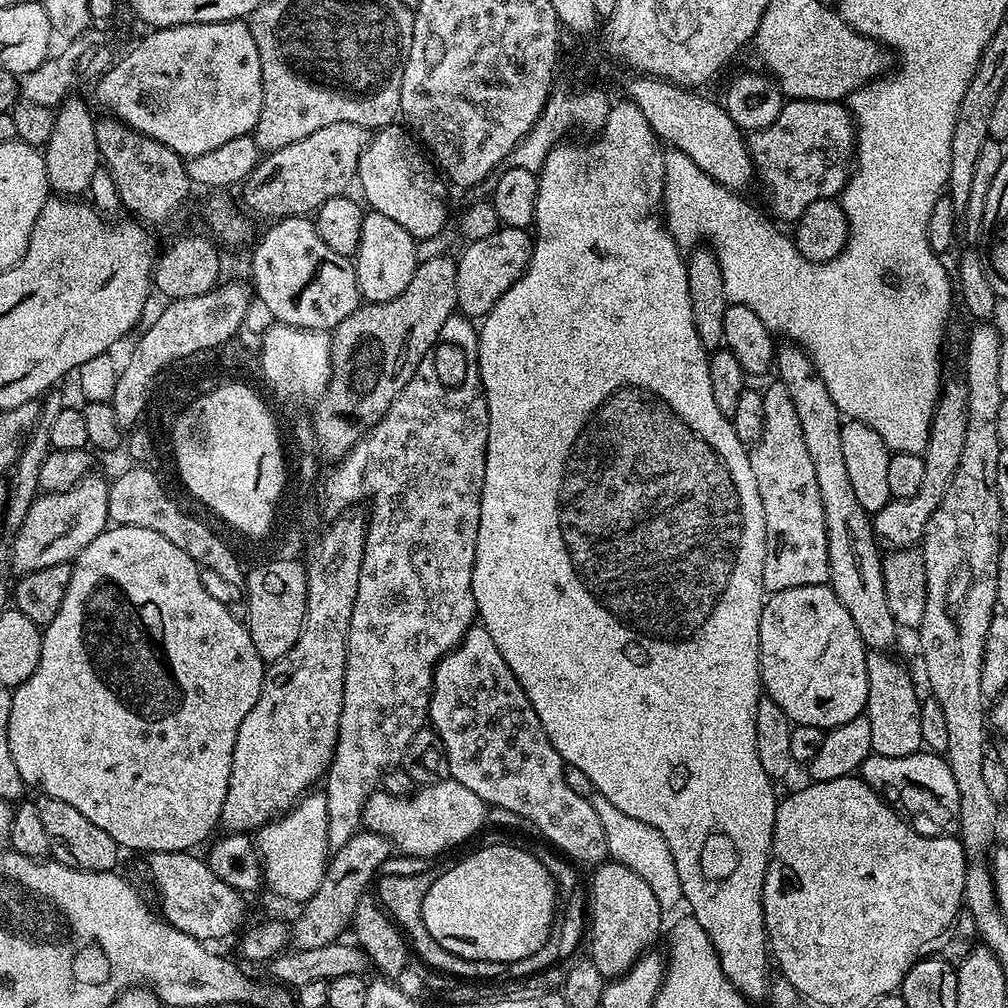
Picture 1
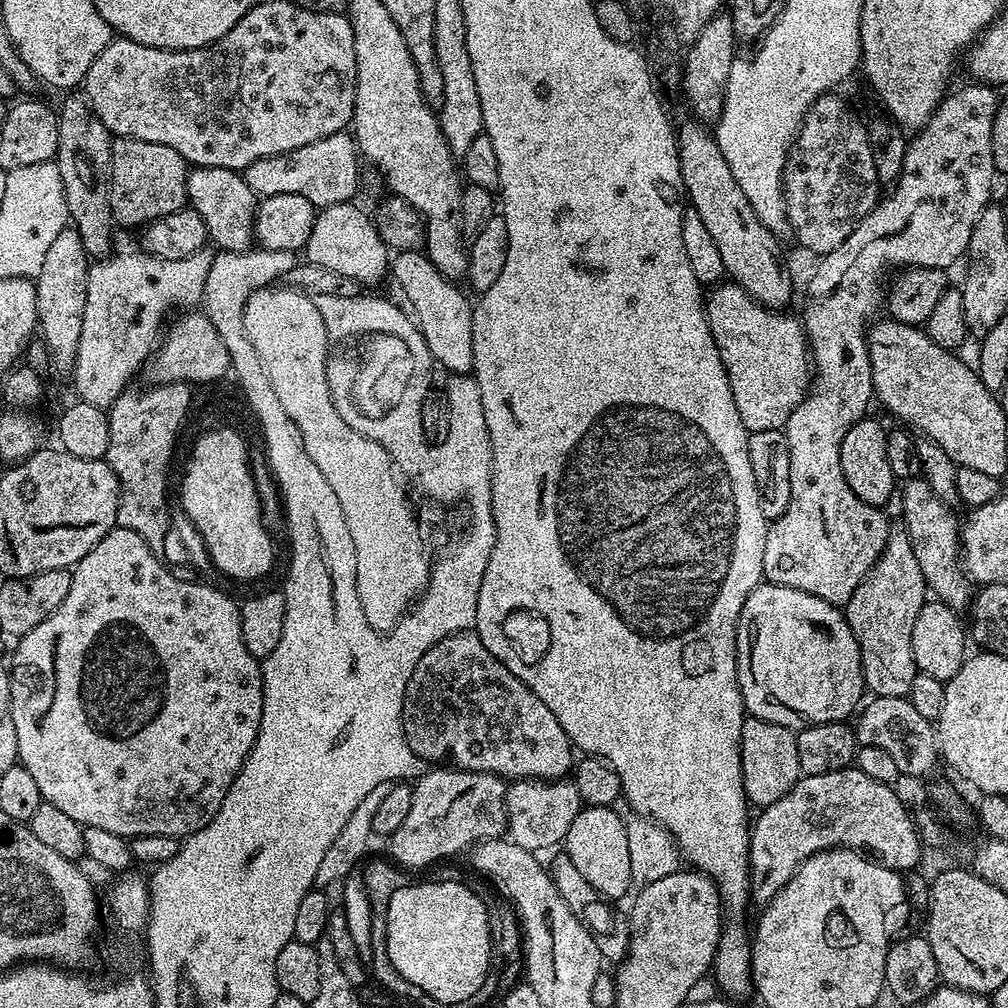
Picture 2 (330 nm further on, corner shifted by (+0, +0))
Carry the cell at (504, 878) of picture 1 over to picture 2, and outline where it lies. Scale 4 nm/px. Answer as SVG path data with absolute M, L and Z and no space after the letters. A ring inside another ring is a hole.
M428 880L425 884L405 883L388 903L386 950L391 968L406 982L418 986L418 990L425 997L429 996L440 1004L467 1005L472 996L485 987L488 963L493 963L494 960L490 922L483 895L456 880Z

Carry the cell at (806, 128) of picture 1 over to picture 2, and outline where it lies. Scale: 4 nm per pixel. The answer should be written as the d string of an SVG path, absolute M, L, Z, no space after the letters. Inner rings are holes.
M836 94L819 96L810 106L784 163L787 227L806 251L815 254L842 246L882 196L865 121L848 109L842 97L832 95Z

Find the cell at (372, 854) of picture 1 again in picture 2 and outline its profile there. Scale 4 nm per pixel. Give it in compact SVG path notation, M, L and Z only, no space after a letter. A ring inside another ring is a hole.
M451 766L425 771L412 789L410 814L390 838L391 859L405 869L424 868L435 860L456 856L488 837L503 837L508 826L505 791L505 781L489 772L467 772Z

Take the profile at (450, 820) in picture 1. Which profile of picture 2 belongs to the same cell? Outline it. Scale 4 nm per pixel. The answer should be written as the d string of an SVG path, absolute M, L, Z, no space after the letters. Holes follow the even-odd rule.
M568 778L513 780L507 785L504 801L508 815L507 839L535 854L542 853L543 848L555 849L563 841L566 830L570 830L570 822L578 818L582 807L576 785Z

